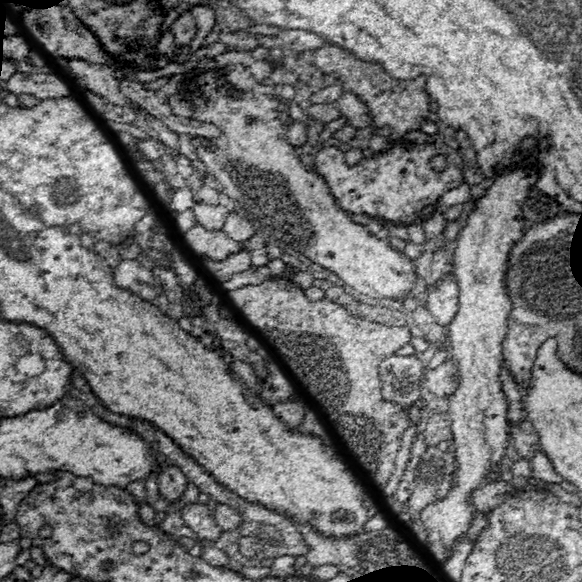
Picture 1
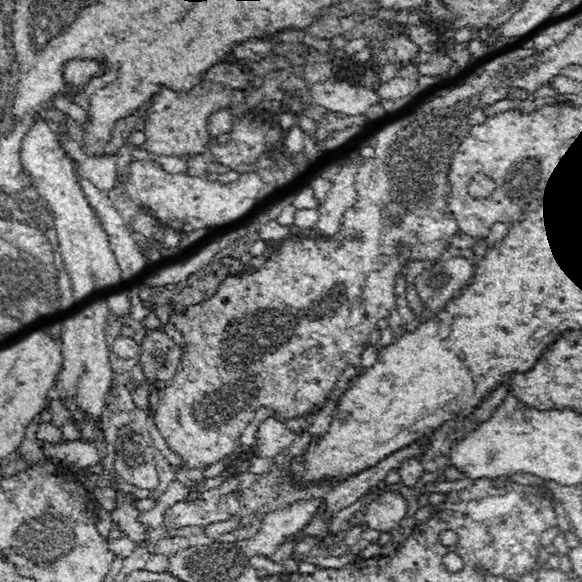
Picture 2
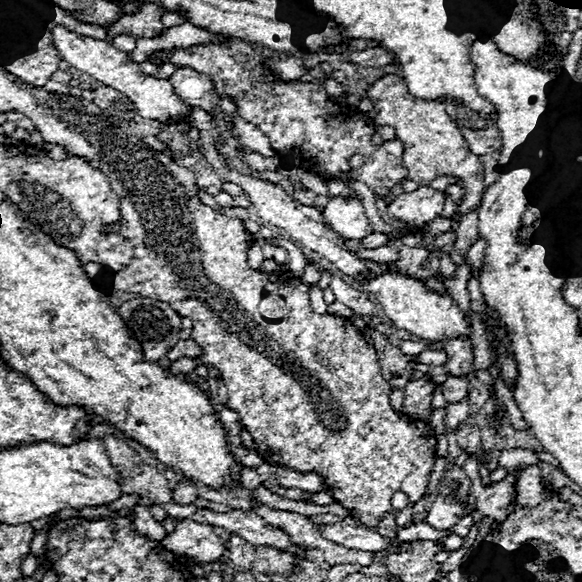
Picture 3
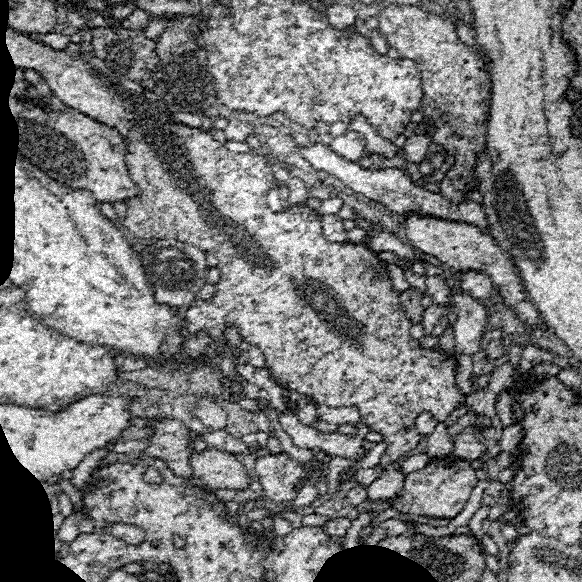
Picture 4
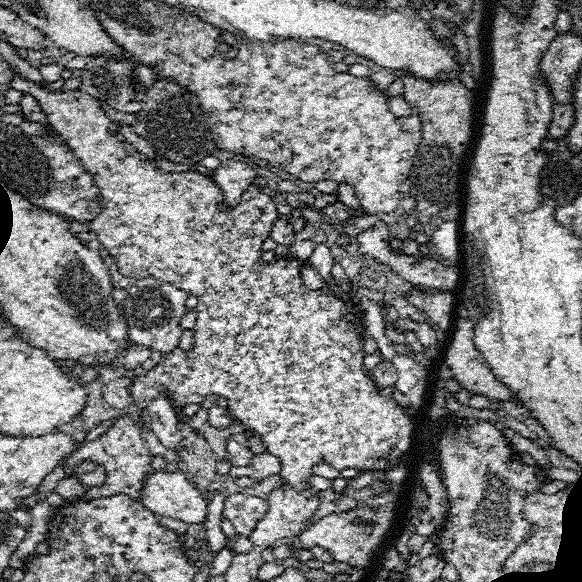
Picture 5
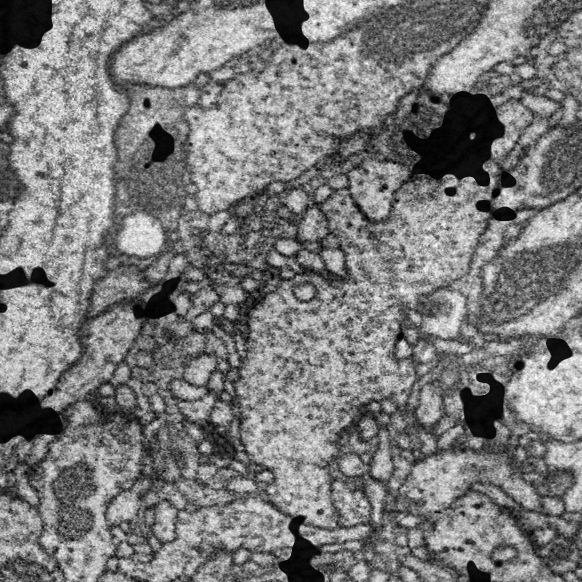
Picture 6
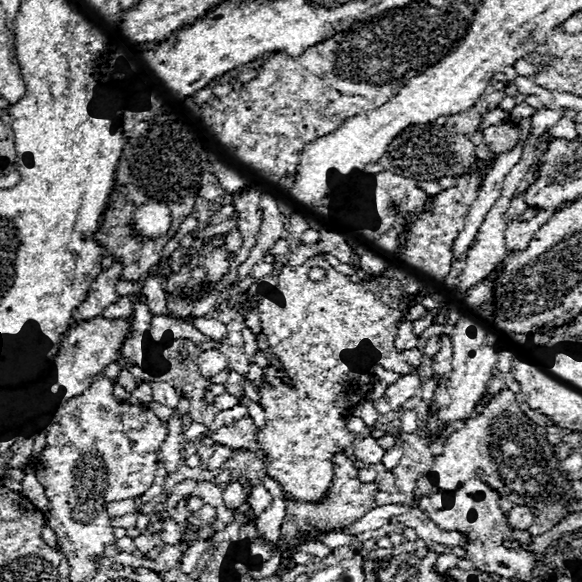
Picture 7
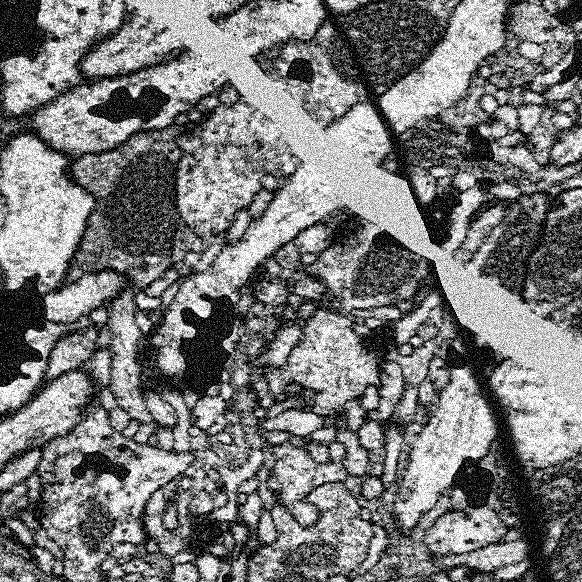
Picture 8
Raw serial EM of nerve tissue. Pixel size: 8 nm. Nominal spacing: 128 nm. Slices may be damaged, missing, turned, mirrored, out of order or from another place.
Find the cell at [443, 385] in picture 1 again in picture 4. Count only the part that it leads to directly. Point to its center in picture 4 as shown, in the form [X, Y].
[471, 316]

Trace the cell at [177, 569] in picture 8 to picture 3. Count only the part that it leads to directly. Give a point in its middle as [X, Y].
[449, 510]

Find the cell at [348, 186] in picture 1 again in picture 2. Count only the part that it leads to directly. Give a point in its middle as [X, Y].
[183, 202]

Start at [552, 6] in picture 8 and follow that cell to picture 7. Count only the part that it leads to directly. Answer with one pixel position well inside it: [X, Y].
[579, 22]

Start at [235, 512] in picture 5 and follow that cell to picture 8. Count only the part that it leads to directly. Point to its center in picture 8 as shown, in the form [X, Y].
[288, 576]

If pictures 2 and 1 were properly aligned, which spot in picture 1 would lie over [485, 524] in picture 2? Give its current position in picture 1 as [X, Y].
[97, 526]

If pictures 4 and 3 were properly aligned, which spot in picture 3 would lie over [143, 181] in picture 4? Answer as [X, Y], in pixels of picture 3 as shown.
[130, 239]

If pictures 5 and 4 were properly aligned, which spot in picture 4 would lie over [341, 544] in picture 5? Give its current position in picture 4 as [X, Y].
[369, 492]

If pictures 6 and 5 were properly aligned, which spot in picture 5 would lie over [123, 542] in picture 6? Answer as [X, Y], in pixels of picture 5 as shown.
[434, 536]

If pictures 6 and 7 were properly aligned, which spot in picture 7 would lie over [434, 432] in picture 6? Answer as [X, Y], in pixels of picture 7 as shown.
[446, 417]

